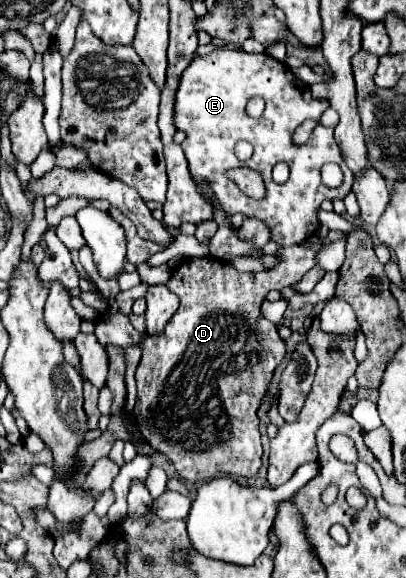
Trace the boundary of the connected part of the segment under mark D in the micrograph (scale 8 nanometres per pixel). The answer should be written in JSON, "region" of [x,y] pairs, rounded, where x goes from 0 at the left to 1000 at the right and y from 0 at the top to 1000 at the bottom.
{"region":[[[796,420],[761,429],[736,424],[677,438],[690,455],[635,472],[586,471],[547,448],[473,445],[421,469],[411,497],[446,517],[436,542],[421,548],[392,583],[357,583],[347,625],[333,642],[337,708],[333,725],[362,766],[411,787],[441,825],[470,836],[500,836],[534,822],[623,825],[643,808],[643,753],[633,704],[667,659],[667,649],[702,614],[702,593],[682,566],[643,545],[643,521],[667,500],[697,500],[736,486],[776,460],[781,434]]]}

